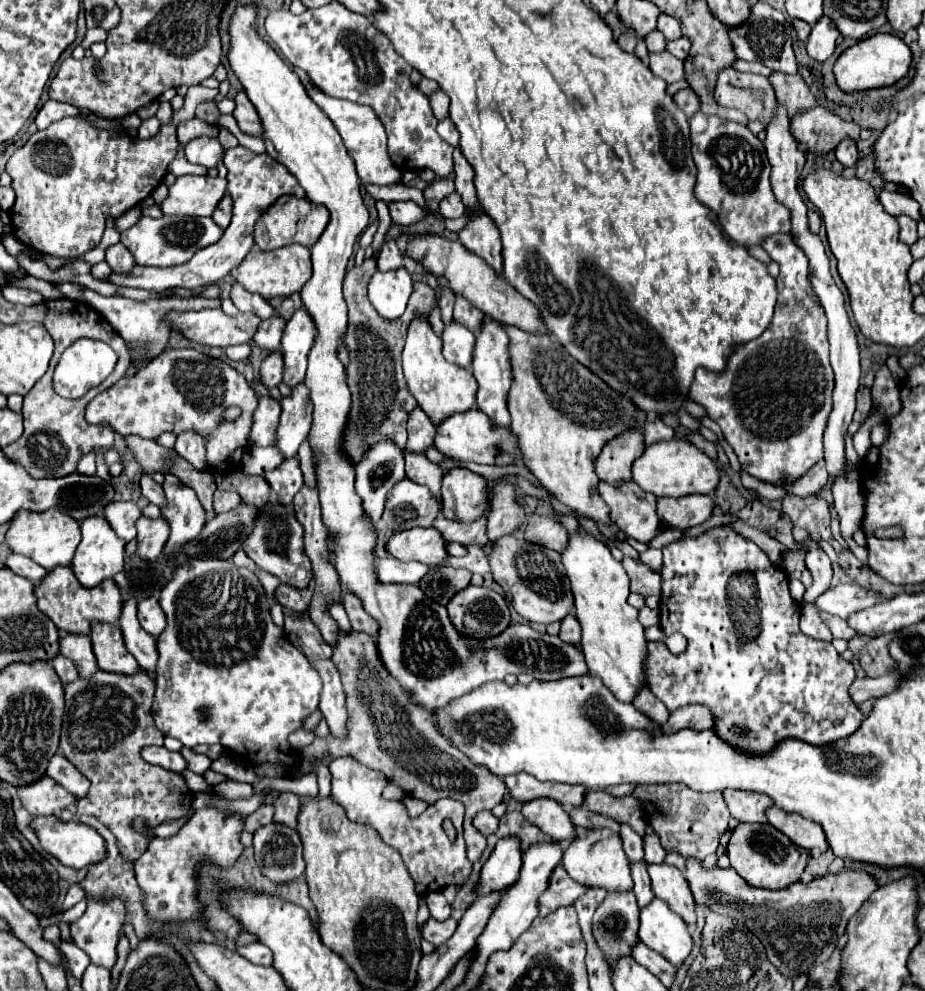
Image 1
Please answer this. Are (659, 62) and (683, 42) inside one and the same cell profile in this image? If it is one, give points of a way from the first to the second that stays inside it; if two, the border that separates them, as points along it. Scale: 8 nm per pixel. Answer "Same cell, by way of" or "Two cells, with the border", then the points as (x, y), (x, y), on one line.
Two cells, with the border (666, 48), (667, 51), (670, 51), (672, 54), (675, 54), (680, 60), (684, 60)

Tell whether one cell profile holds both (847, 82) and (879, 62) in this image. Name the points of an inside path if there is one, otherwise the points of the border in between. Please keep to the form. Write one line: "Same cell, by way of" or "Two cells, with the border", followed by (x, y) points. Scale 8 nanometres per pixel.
Same cell, by way of (874, 63)

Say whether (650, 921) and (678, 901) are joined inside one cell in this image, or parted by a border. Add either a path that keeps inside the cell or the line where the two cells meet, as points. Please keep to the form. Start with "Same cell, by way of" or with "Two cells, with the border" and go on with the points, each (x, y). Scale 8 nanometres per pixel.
Two cells, with the border (656, 896), (663, 898), (663, 901), (669, 904), (672, 912), (678, 913), (679, 917), (682, 917), (689, 927)

